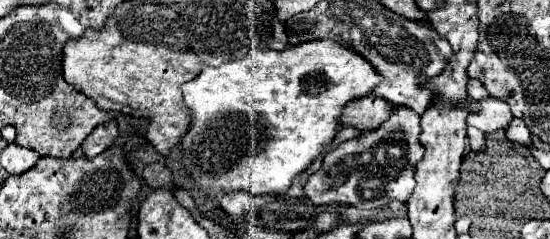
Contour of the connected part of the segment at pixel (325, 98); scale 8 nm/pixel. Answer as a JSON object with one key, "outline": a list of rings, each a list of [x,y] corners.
{"outline":[[[311,40],[311,42],[303,42],[303,44],[289,44],[285,50],[277,52],[277,50],[255,50],[249,52],[245,58],[239,60],[231,60],[225,62],[221,66],[205,66],[201,70],[201,74],[189,82],[183,84],[183,96],[185,96],[185,106],[189,108],[189,130],[183,134],[179,150],[181,150],[181,162],[185,166],[185,170],[189,172],[189,176],[195,180],[199,192],[207,198],[215,198],[217,194],[227,194],[227,192],[251,192],[257,196],[267,196],[267,194],[283,194],[291,188],[291,182],[303,174],[321,154],[327,146],[333,144],[337,132],[341,130],[341,114],[343,108],[357,100],[357,98],[365,98],[369,94],[373,94],[373,88],[381,82],[381,74],[373,68],[373,64],[369,60],[365,60],[361,54],[357,54],[353,50],[351,44],[343,44],[337,40]]]}

